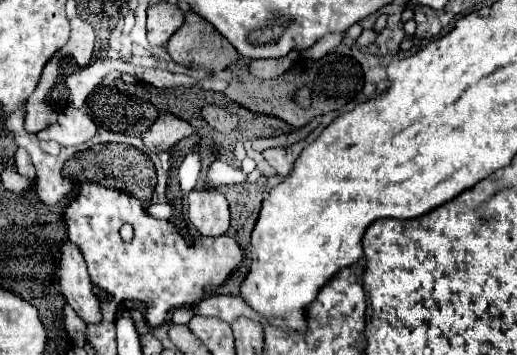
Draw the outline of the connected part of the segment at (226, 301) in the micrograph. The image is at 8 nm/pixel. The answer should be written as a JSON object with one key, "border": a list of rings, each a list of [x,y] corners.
{"border":[[[215,295],[201,299],[193,307],[195,315],[221,317],[227,323],[231,323],[237,317],[249,317],[261,321],[258,313],[255,313],[240,296]]]}

